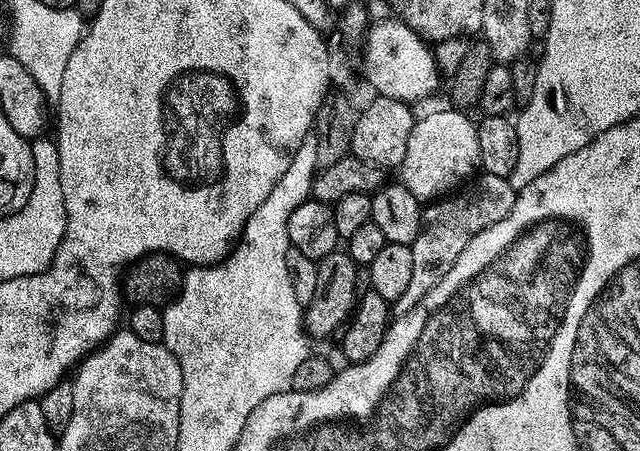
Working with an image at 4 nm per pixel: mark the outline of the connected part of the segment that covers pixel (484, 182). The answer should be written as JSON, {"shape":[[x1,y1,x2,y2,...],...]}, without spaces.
{"shape":[[482,173,465,189,431,202,423,210,422,228,416,241,409,244,412,249,412,277,408,280,404,293,400,293,400,297,392,305,393,310,398,313,411,311,442,280,444,273,448,273,448,269,456,265,456,257,464,253,464,245,468,245,468,241,472,241,476,233,508,217,515,194,509,178]]}

